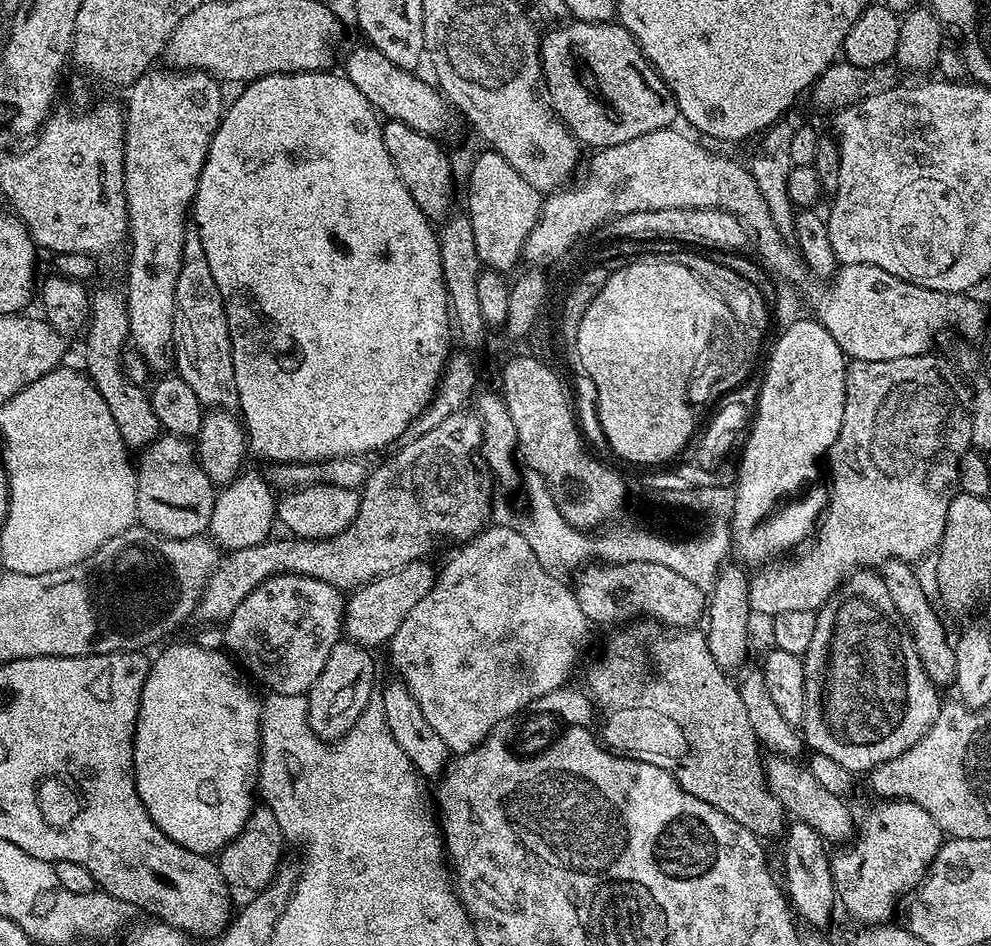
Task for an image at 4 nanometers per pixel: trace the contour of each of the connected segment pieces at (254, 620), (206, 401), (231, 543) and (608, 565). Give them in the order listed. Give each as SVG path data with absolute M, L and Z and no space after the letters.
M293 572L271 576L254 590L250 590L250 594L242 598L242 602L238 602L232 616L229 616L223 625L223 647L245 669L248 667L269 688L269 693L277 696L305 695L318 678L318 674L322 674L322 666L326 666L330 650L334 650L334 646L342 639L345 603L345 597L339 588L330 586L318 578Z
M194 230L185 231L184 234L182 270L178 270L176 313L172 325L174 368L186 386L198 394L205 409L239 409L238 382L234 382L234 358L222 294L218 290L218 282L214 282L206 250L202 250L202 238Z
M241 471L230 483L217 491L214 514L208 523L207 535L217 549L233 552L246 546L258 546L273 535L272 527L277 527L277 493L263 475Z
M589 562L579 569L575 573L574 579L574 591L578 598L578 606L582 606L582 614L591 622L593 625L596 624L608 624L607 626L616 626L621 622L632 622L637 619L636 616L639 612L645 612L645 617L651 618L653 621L659 622L661 625L667 626L672 630L679 630L681 628L691 628L697 622L696 619L701 619L702 613L706 608L706 594L698 586L694 586L694 582L690 582L687 578L682 578L682 574L676 573L675 570L669 570L667 566L658 566L654 562L626 562L625 564L614 564L611 562Z

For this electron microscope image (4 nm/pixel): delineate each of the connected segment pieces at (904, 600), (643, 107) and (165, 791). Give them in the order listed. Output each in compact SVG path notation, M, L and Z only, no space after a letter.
M886 560L878 568L880 576L884 580L886 590L890 590L890 599L894 606L898 606L898 614L907 623L914 646L918 650L918 658L926 670L926 674L931 678L933 684L943 686L951 685L956 679L954 670L954 644L944 633L944 624L940 621L935 610L932 609L930 596L922 590L919 585L917 569L906 560Z
M573 19L571 22L561 23L559 26L543 33L540 42L540 65L544 71L542 77L543 87L546 89L546 100L553 113L559 116L560 121L572 131L572 135L580 141L581 145L592 147L592 150L618 146L622 142L630 142L630 138L642 138L642 134L650 134L654 130L673 127L678 120L676 110L676 99L672 97L671 90L668 89L668 83L658 74L658 70L646 58L646 54L638 46L638 42L629 32L626 31L618 22L605 22L602 24L591 24L585 20Z
M195 642L189 644L172 644L157 660L151 661L148 677L142 686L142 698L140 699L140 709L138 710L138 722L136 723L136 737L132 745L134 746L134 774L136 775L136 789L138 798L142 806L146 806L146 814L178 846L186 846L194 854L212 856L219 853L229 842L244 829L248 819L252 816L254 807L254 797L258 792L258 777L260 774L260 709L261 701L256 701L256 696L252 693L252 688L240 677L241 669L223 651L214 649L204 649Z

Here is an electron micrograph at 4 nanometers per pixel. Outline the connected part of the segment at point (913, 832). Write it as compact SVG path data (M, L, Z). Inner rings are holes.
M888 798L888 799L885 799L883 802L880 802L877 804L880 804L880 805L878 805L877 808L870 809L869 812L865 814L864 821L862 821L861 824L859 821L858 827L855 829L854 835L851 837L851 840L853 839L852 844L845 843L843 846L840 846L840 847L845 846L845 848L840 848L837 850L837 852L835 849L835 851L833 851L830 856L830 859L832 861L832 881L834 882L834 886L836 887L836 898L837 898L839 907L841 909L845 908L845 910L848 911L849 914L852 915L854 919L860 920L860 921L856 921L856 922L859 922L861 925L864 925L864 926L867 926L870 924L882 924L882 923L891 921L893 919L892 911L895 910L896 903L898 903L900 899L901 899L900 900L900 903L901 903L901 901L903 901L905 899L905 897L907 897L909 895L909 893L911 893L913 891L913 889L915 889L916 885L919 884L920 881L924 879L924 873L927 872L929 866L932 865L932 859L938 854L938 850L940 849L940 845L942 843L942 833L941 833L940 828L934 822L934 818L930 818L930 814L926 810L922 810L922 806L918 806L917 804L915 804L914 802L912 802L910 800L901 799L901 798Z

